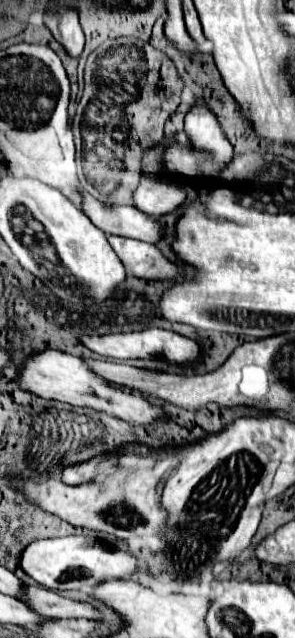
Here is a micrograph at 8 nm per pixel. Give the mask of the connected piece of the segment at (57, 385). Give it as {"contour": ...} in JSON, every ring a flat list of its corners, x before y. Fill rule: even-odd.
{"contour":[[51,347,37,351,23,361,23,365,19,369,17,385,29,393,39,395,39,397,55,399,55,401,63,401,63,403,71,403,71,405,81,405,81,407,93,407,93,409,121,417,127,423,135,423,135,425,155,423,165,417,159,407,147,403,143,397,111,387,105,379,95,375,79,357,67,355,67,353,63,353,59,349,51,349]]}

